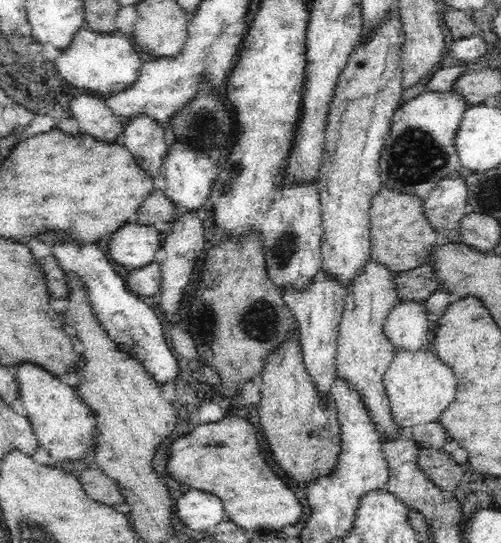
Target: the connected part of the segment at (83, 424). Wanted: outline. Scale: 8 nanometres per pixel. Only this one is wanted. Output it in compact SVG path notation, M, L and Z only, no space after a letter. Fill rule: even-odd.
M20 364L16 368L21 404L39 445L49 451L56 463L84 461L93 456L100 433L98 420L78 395L77 388L62 383L58 377L34 364Z

